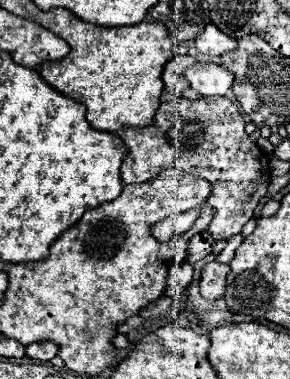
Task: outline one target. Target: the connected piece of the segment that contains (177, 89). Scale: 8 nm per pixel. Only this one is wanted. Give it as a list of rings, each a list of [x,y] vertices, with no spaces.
[[[171,56],[167,62],[165,62],[165,68],[163,68],[163,82],[165,82],[165,88],[175,94],[175,96],[183,96],[183,90],[189,86],[189,82],[185,80],[185,68],[193,66],[197,60],[195,56]]]

